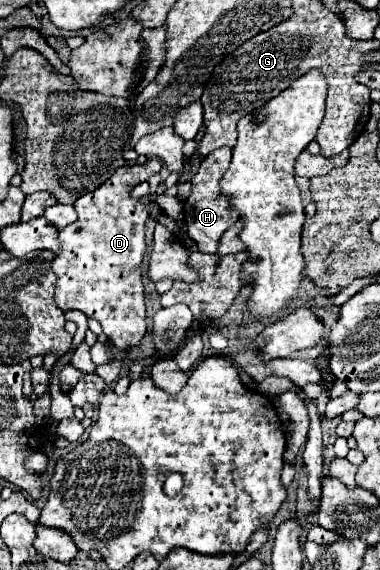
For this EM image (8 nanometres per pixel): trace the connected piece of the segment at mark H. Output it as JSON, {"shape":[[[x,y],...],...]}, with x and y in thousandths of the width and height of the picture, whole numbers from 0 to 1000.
{"shape":[[[568,260],[568,263],[553,267],[542,277],[532,277],[532,288],[526,288],[521,302],[505,309],[505,340],[500,340],[495,351],[484,354],[495,414],[521,428],[521,439],[526,439],[526,442],[542,442],[542,446],[568,446],[579,414],[584,414],[584,411],[621,389],[621,382],[626,382],[626,375],[600,365],[595,347],[574,337],[574,319],[579,319],[579,312],[589,309],[589,302],[600,298],[605,277],[611,277],[611,263],[605,263],[605,260]]]}

